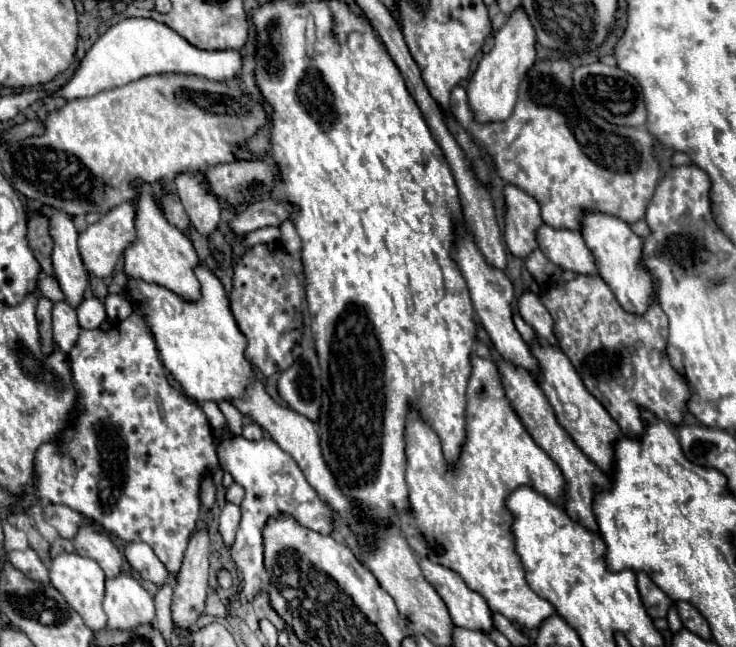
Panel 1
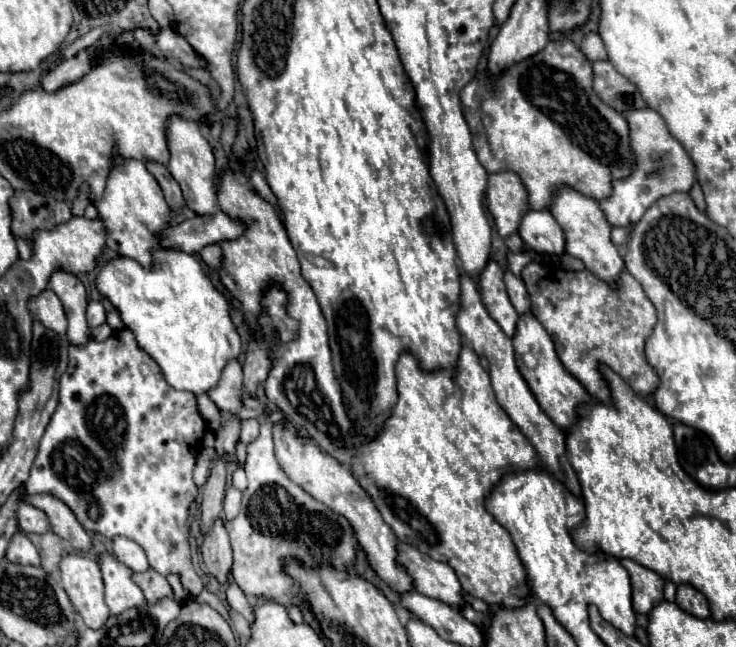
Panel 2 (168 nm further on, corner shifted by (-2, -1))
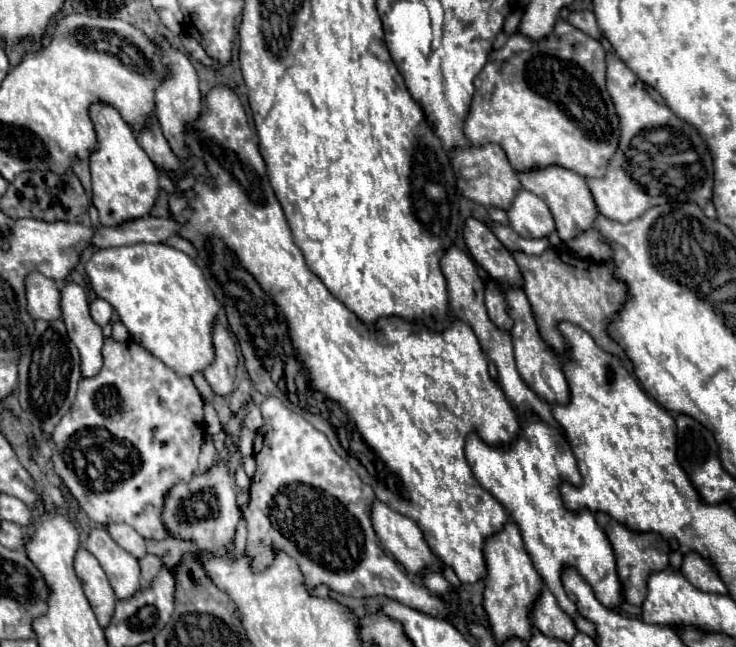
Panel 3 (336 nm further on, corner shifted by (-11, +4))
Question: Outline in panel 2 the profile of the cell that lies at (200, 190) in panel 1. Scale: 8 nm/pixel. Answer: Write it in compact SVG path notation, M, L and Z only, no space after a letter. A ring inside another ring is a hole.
M172 114L166 122L166 140L170 150L168 170L174 180L180 184L184 202L196 214L214 214L216 212L216 188L214 188L214 156L200 134L200 124L194 120L186 120L180 114Z

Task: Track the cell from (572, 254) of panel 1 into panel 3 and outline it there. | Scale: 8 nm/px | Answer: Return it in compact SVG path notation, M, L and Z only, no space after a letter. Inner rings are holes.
M521 189L507 211L511 229L521 237L549 237L555 231L555 219L543 199Z

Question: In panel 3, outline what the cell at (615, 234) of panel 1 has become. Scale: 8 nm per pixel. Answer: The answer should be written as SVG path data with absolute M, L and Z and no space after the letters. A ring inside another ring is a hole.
M547 167L547 169L537 169L537 171L527 171L527 173L519 173L519 181L523 185L523 189L535 193L537 197L541 197L547 207L551 209L553 217L555 217L555 225L557 225L557 233L563 241L571 241L573 237L581 235L583 231L591 229L597 221L597 205L595 199L587 187L587 181L577 175L575 171L563 169L563 167Z

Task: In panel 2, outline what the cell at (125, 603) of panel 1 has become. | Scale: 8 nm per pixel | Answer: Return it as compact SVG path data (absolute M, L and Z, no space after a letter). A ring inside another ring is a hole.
M102 552L100 554L100 570L106 586L106 604L110 608L110 614L122 614L128 608L144 606L146 598L142 590L132 580L132 570L118 562L112 554Z

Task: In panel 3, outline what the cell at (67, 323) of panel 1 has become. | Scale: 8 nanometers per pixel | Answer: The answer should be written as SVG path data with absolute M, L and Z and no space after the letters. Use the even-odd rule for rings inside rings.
M33 273L25 281L27 287L27 309L33 319L61 319L61 293L53 279Z

